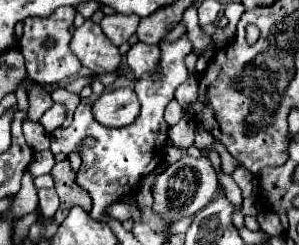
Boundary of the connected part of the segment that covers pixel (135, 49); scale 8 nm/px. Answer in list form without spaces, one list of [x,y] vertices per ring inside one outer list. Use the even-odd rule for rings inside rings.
[[[135,43],[127,53],[127,63],[135,73],[135,79],[141,79],[147,73],[155,73],[159,69],[159,59],[161,59],[161,49],[155,45],[151,47]]]

